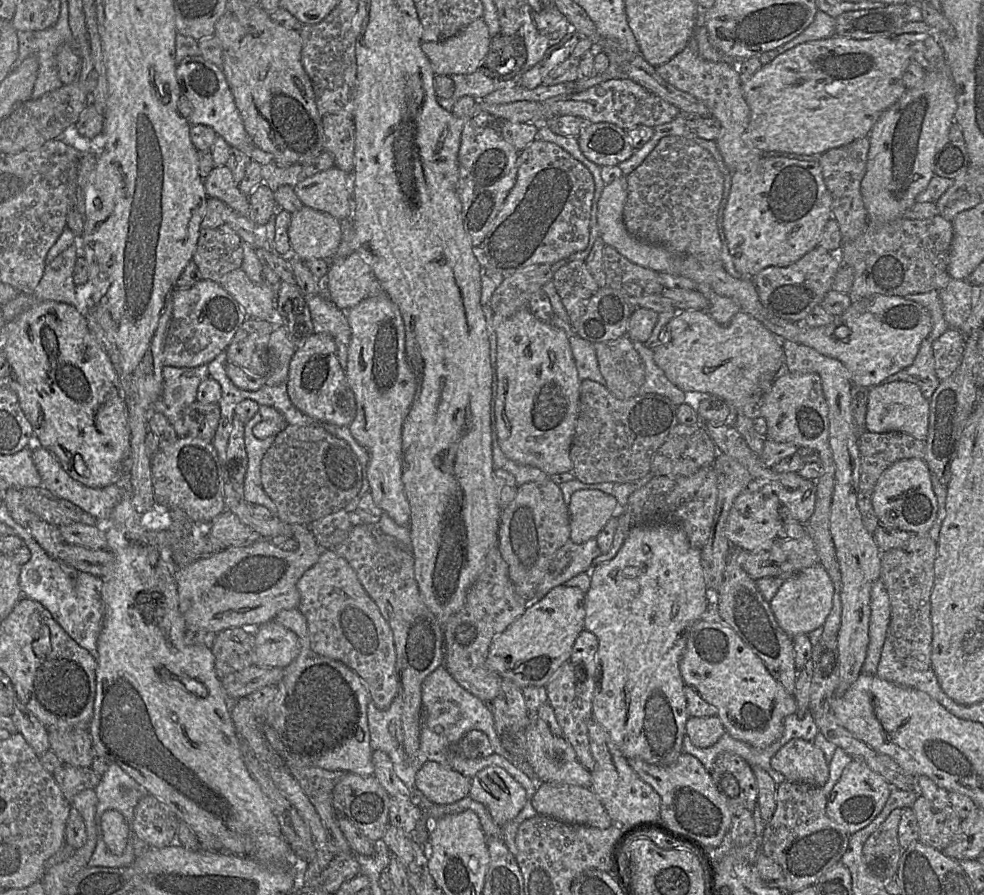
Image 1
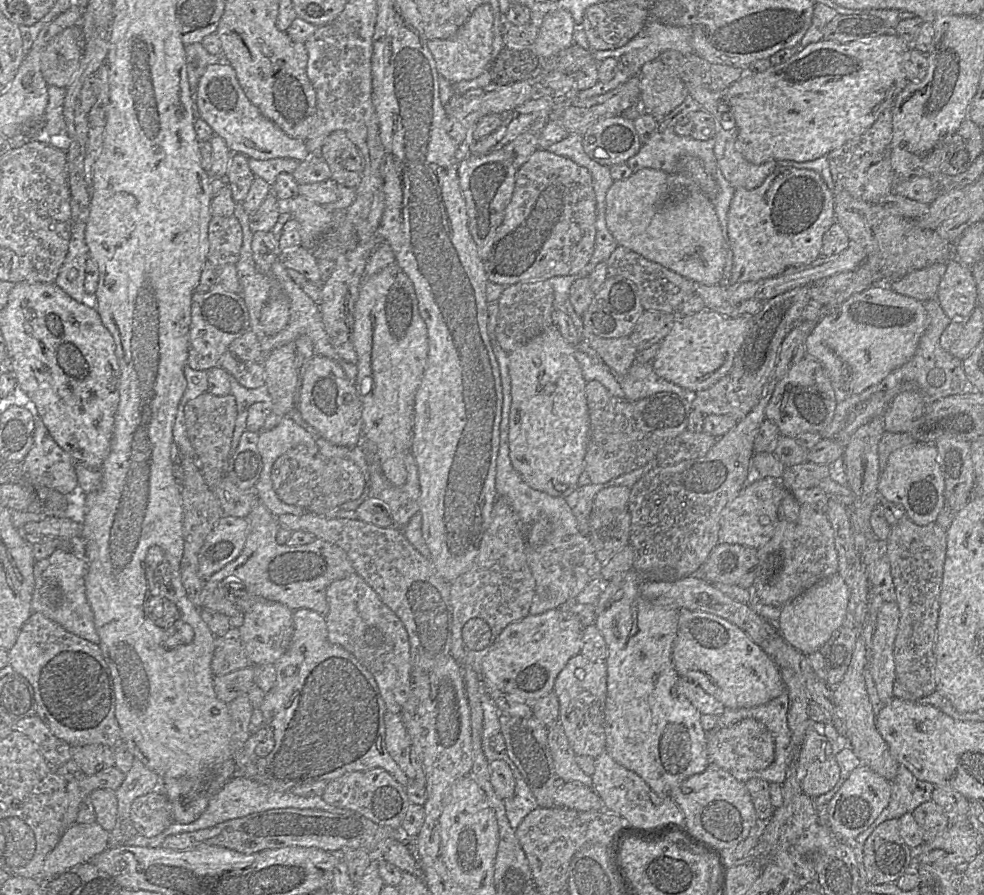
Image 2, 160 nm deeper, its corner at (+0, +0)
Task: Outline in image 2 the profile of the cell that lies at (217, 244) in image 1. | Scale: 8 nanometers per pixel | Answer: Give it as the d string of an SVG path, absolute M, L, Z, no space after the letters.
M234 215L212 216L208 241L208 265L221 269L227 264L236 264L243 244L243 232L238 219Z

